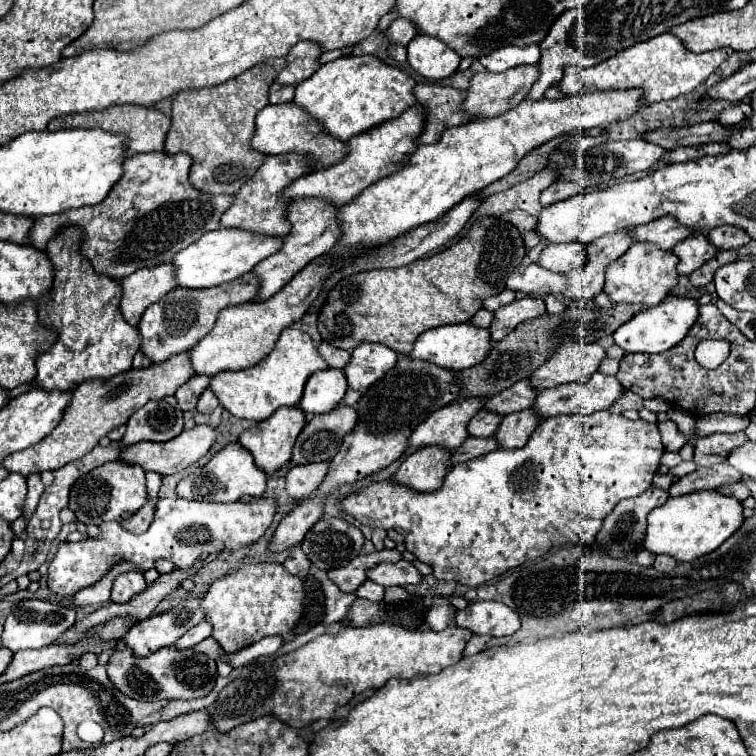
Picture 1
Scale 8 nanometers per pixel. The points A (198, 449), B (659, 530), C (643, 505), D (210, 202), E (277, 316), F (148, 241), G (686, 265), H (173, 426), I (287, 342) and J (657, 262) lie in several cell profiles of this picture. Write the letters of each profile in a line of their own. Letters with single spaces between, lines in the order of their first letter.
A
B
C
D F
E
G
H
I
J

